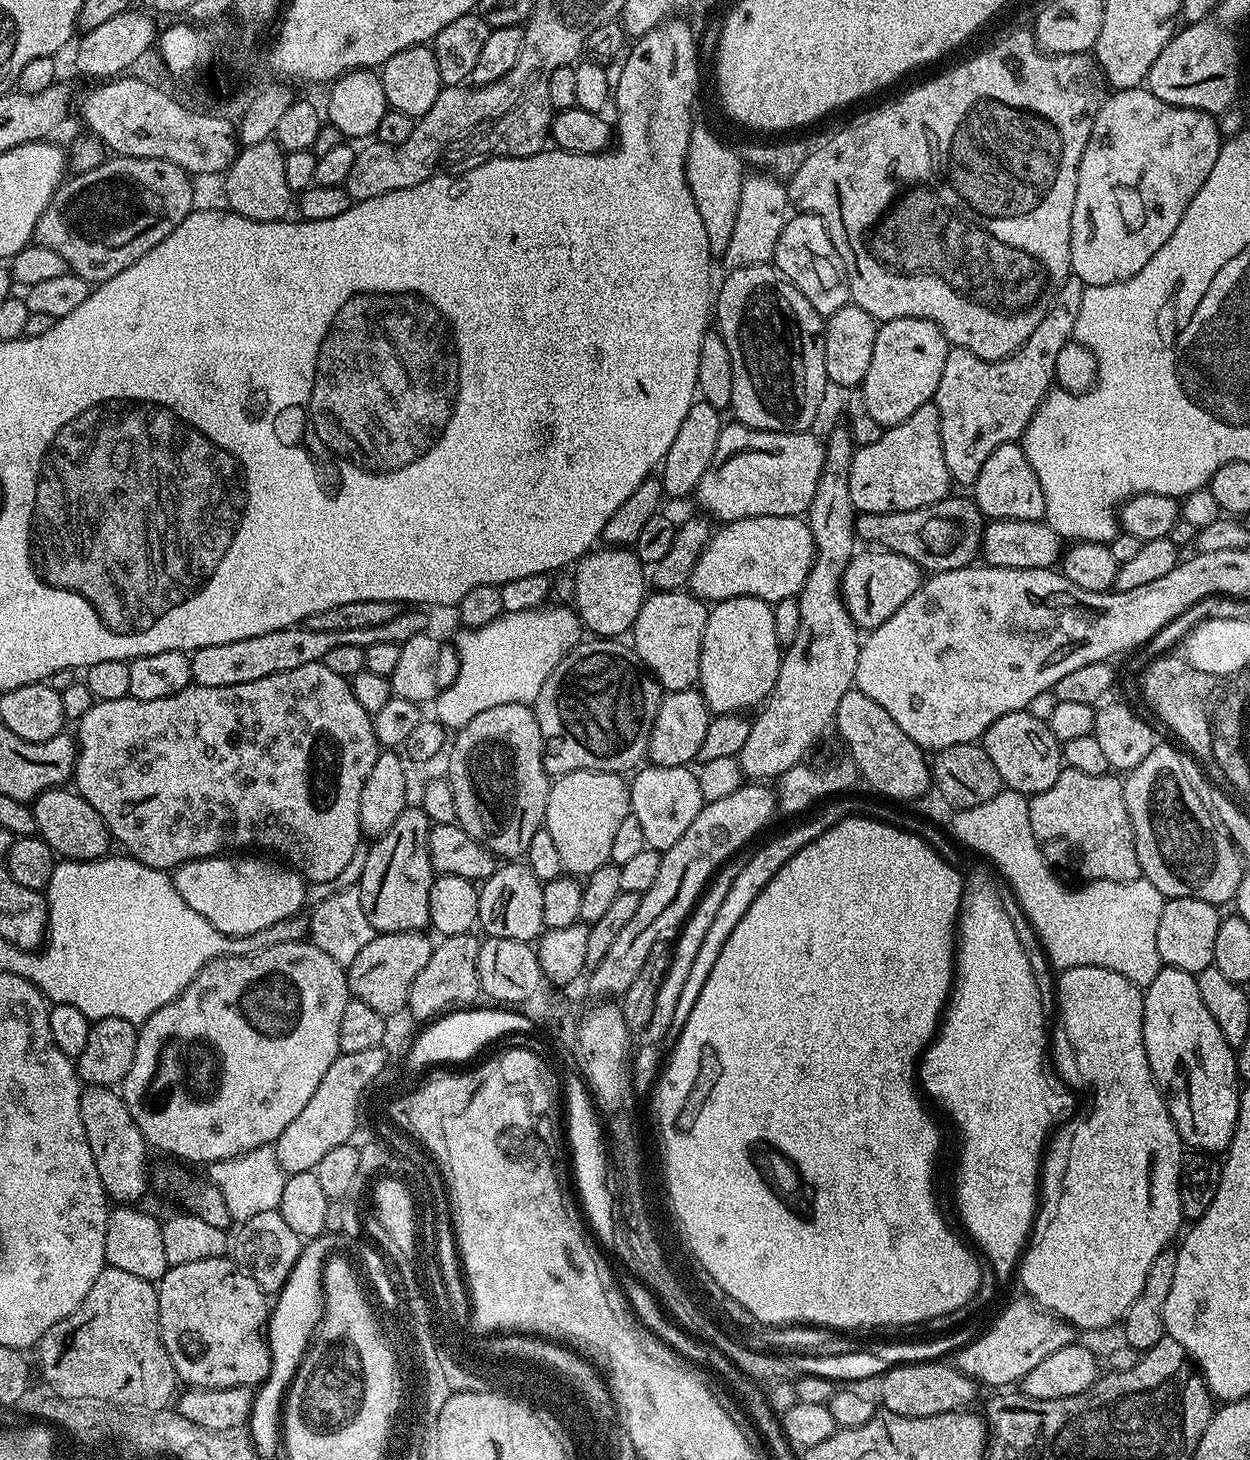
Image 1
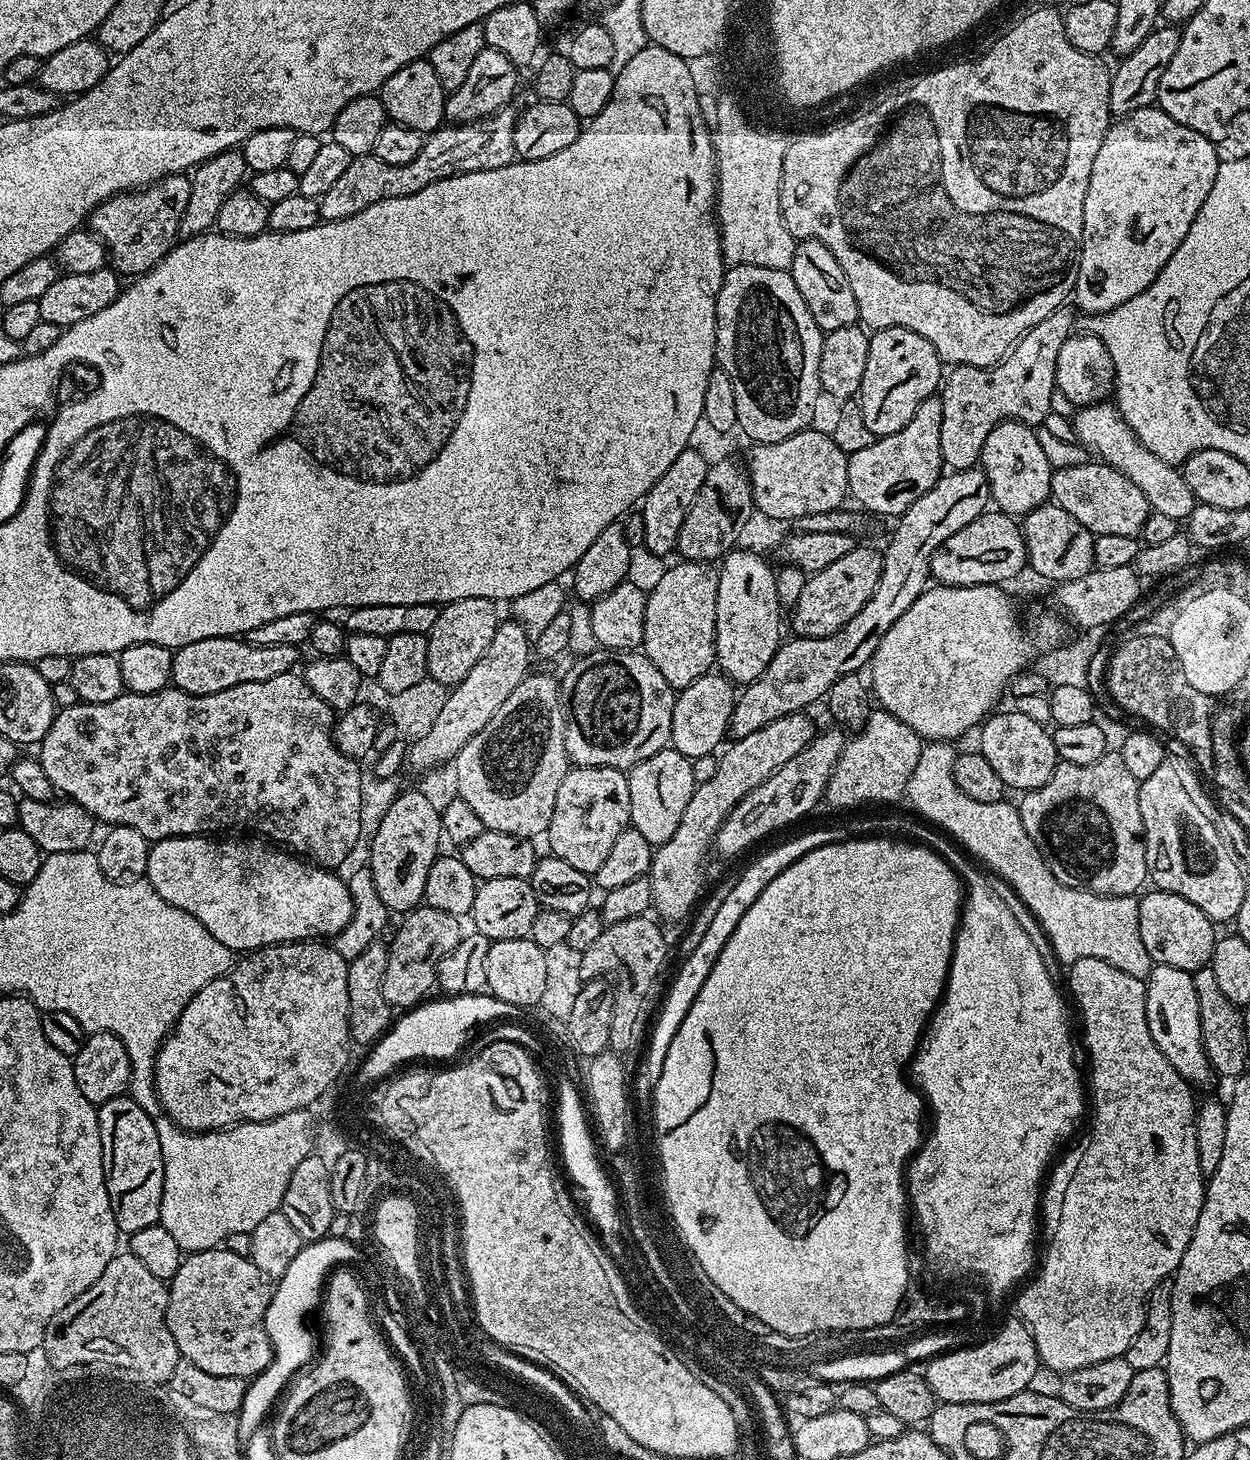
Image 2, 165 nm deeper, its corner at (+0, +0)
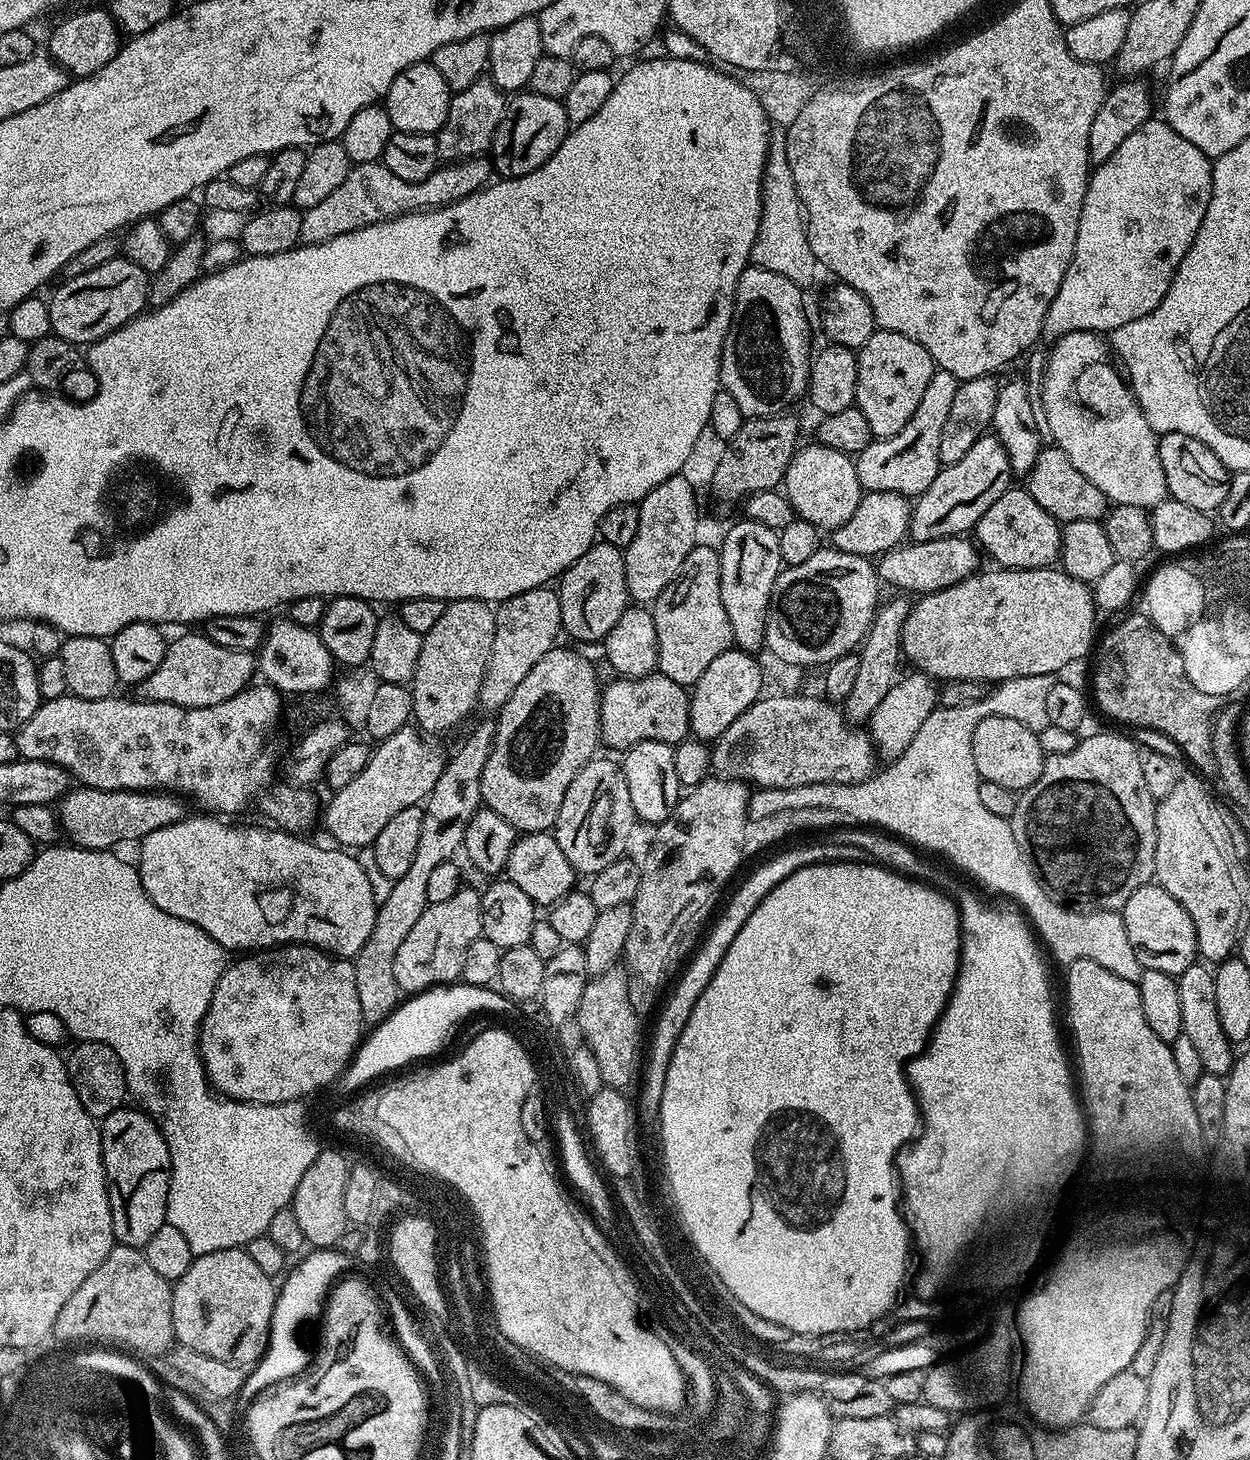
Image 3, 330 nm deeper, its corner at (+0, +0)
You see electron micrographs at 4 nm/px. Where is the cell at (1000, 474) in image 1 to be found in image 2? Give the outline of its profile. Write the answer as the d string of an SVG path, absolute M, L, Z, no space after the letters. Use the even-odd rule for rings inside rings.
M1004 420L990 434L982 446L978 464L988 479L991 503L1013 518L1029 516L1038 506L1049 503L1052 494L1053 467L1036 437L1037 429L1017 420Z

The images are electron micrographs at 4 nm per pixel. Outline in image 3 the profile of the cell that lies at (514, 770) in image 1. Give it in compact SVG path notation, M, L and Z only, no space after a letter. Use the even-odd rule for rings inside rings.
M557 646L550 649L545 656L538 658L538 663L534 665L534 670L522 678L518 690L510 694L510 698L500 707L498 715L495 717L496 733L494 742L490 750L490 756L486 758L486 766L482 769L482 786L480 798L483 807L494 810L494 814L502 814L506 822L510 822L516 827L517 833L526 832L547 832L555 825L558 818L558 810L562 810L562 798L566 798L566 790L570 790L570 782L574 782L576 775L587 766L588 761L597 755L596 744L601 743L600 739L600 693L602 691L601 681L596 681L596 668L580 652L575 652L572 648Z

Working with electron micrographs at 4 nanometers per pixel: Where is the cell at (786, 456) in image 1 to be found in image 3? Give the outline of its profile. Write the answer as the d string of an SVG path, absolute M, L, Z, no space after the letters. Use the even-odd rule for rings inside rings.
M806 444L793 454L784 475L782 492L792 503L793 513L799 519L821 530L834 530L842 526L842 522L846 522L854 510L858 510L862 489L856 473L856 461L844 452L830 450L821 444Z

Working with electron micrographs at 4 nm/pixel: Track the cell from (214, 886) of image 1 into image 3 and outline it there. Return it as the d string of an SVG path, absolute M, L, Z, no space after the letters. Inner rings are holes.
M212 814L199 815L185 815L183 820L174 822L170 826L162 826L162 830L154 830L154 834L146 834L146 838L139 841L140 864L138 863L138 871L140 881L146 894L154 902L154 906L166 910L166 914L174 914L174 918L182 918L186 922L206 930L206 934L210 934L210 938L214 938L214 942L221 944L225 950L232 950L232 948L267 950L297 942L313 945L341 958L354 958L358 954L358 950L362 950L366 938L370 938L370 930L374 930L374 918L378 905L374 900L374 893L366 876L366 870L359 865L357 857L351 851L341 850L336 846L323 848L320 844L311 844L310 841L304 840L308 838L303 835L285 832L276 826L268 826L272 828L247 828L244 824L225 822Z

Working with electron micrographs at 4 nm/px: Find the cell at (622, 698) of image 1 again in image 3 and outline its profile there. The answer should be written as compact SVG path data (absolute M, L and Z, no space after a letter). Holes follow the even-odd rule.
M659 674L613 681L613 684L605 683L600 693L600 739L605 745L627 750L647 740L675 746L689 739L690 692L685 685Z

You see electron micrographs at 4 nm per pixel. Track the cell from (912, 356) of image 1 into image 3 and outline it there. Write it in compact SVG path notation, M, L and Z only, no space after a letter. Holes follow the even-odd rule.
M877 330L858 350L858 386L856 387L855 407L866 414L866 422L870 422L873 437L893 436L910 422L914 410L918 410L918 402L922 402L922 394L926 394L926 386L930 386L930 378L934 365L930 354L914 338L906 338L906 334Z

